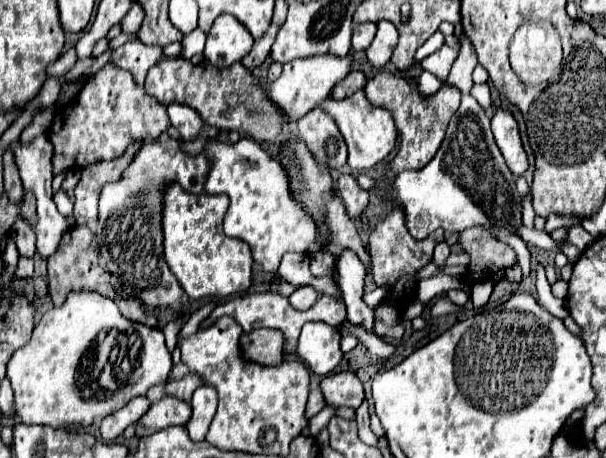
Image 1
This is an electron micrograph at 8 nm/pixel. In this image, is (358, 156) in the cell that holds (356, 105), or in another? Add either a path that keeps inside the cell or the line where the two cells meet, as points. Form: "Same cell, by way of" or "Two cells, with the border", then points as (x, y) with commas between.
Same cell, by way of (363, 130), (363, 156)

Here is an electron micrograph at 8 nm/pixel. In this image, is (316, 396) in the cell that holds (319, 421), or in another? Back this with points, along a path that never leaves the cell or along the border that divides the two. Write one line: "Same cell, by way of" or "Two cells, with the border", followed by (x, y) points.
Two cells, with the border (308, 420), (311, 419), (311, 417), (314, 417), (317, 413), (319, 413), (319, 411), (321, 411), (321, 409), (323, 409), (323, 407), (326, 404)

